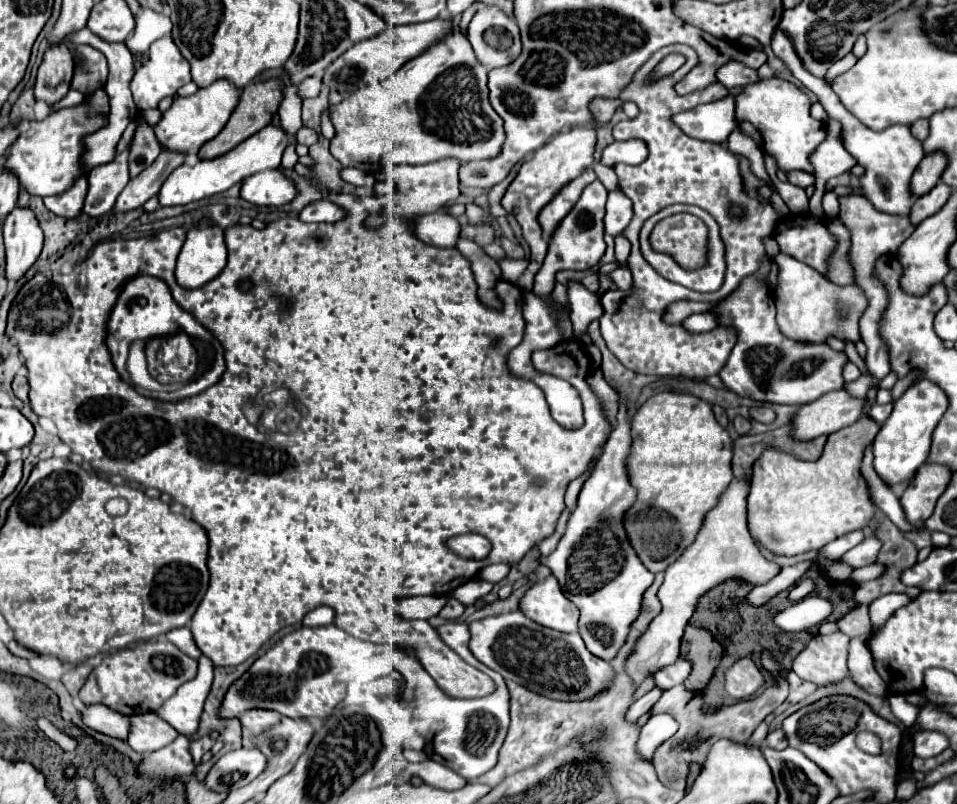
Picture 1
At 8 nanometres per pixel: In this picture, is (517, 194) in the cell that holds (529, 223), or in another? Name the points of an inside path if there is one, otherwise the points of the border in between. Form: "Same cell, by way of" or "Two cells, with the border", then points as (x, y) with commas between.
Same cell, by way of (524, 207)

